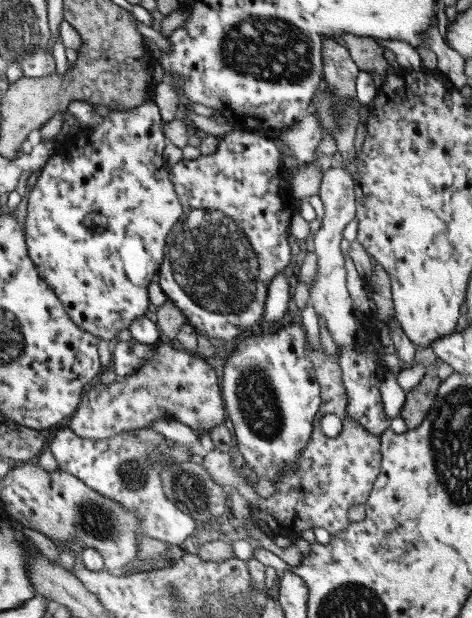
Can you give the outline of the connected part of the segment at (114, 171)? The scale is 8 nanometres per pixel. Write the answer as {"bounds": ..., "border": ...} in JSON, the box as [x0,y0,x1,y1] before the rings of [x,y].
{"bounds":[24,101,182,344],"border":[[[145,101],[140,106],[125,112],[110,110],[102,122],[94,128],[81,129],[69,136],[72,140],[72,147],[66,147],[66,153],[56,150],[47,158],[47,163],[40,169],[40,175],[26,201],[26,216],[24,217],[24,232],[26,251],[32,262],[33,268],[38,277],[46,282],[46,285],[57,296],[62,304],[66,316],[72,323],[86,333],[91,333],[97,338],[105,339],[110,344],[117,340],[117,333],[121,329],[127,329],[130,323],[138,317],[143,317],[148,309],[148,295],[146,287],[150,279],[154,277],[160,267],[163,256],[163,247],[170,228],[177,223],[182,213],[182,206],[178,201],[176,192],[170,183],[168,165],[162,160],[162,149],[164,147],[165,135],[161,132],[161,117],[158,106],[153,101]]]}

